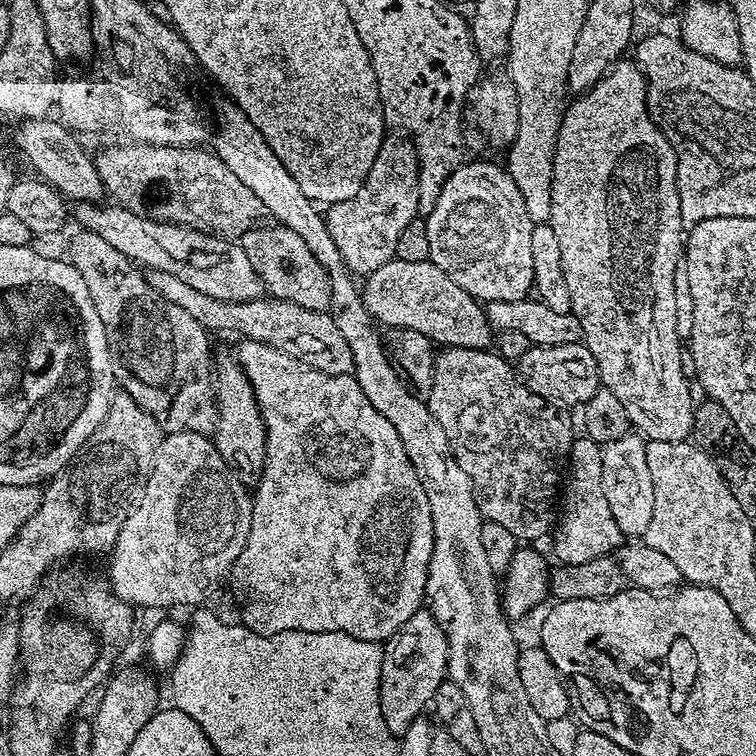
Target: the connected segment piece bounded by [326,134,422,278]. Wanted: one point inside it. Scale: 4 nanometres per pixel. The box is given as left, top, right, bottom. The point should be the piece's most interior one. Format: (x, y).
(366, 227)

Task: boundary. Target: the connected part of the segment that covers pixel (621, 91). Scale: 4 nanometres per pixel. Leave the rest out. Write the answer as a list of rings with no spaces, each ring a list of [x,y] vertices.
[[[621,58],[613,64],[607,74],[597,82],[597,84],[589,88],[587,92],[579,93],[575,97],[576,100],[572,105],[563,109],[560,118],[560,129],[558,130],[558,138],[556,139],[556,149],[554,150],[554,162],[552,163],[552,189],[550,190],[550,218],[548,223],[551,224],[554,235],[558,238],[558,244],[561,246],[561,266],[562,274],[566,280],[567,289],[570,290],[570,306],[571,313],[576,315],[578,322],[581,323],[582,343],[589,348],[590,353],[594,354],[594,359],[600,371],[600,383],[603,387],[610,390],[610,394],[614,394],[618,398],[618,402],[622,402],[622,406],[626,406],[626,414],[628,415],[631,427],[639,430],[648,440],[657,440],[658,442],[684,442],[692,435],[692,418],[694,401],[692,402],[692,392],[690,389],[690,381],[682,374],[682,362],[680,361],[680,353],[682,351],[682,338],[676,333],[676,311],[674,310],[674,274],[676,269],[681,267],[682,253],[684,250],[684,241],[686,239],[686,226],[680,217],[680,207],[678,206],[678,190],[676,189],[676,155],[670,146],[670,142],[664,137],[664,131],[660,129],[659,123],[650,115],[648,106],[648,83],[644,81],[642,70],[631,59]]]

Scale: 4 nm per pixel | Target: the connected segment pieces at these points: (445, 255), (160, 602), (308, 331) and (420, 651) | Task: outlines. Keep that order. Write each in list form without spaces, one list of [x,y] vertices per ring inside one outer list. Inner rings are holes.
[[[476,160],[473,164],[461,163],[453,167],[444,178],[444,185],[431,201],[432,213],[426,216],[426,237],[429,238],[429,256],[442,274],[450,274],[466,294],[481,302],[514,302],[527,300],[533,291],[534,267],[530,254],[530,238],[533,228],[530,214],[526,214],[526,202],[514,186],[507,167],[491,164],[488,160]]]
[[[197,432],[167,433],[152,467],[156,474],[148,485],[143,508],[127,523],[116,551],[113,580],[117,592],[130,600],[144,601],[146,607],[172,610],[175,604],[203,605],[212,587],[231,573],[246,538],[250,538],[253,497],[249,485],[228,467],[215,443]]]
[[[149,268],[144,272],[144,277],[154,290],[158,290],[158,294],[162,294],[162,298],[166,298],[166,302],[174,302],[174,306],[186,310],[186,314],[190,314],[190,318],[194,318],[194,322],[201,324],[209,333],[215,334],[219,328],[225,328],[228,332],[237,332],[237,337],[274,346],[274,350],[282,350],[282,354],[290,354],[290,358],[322,374],[346,376],[351,373],[354,354],[350,354],[346,338],[342,338],[338,326],[334,326],[334,318],[328,312],[306,310],[306,306],[279,300],[271,294],[250,302],[222,302],[218,298],[210,298],[210,294],[194,290],[194,286],[186,286],[182,278],[166,274],[166,270]]]
[[[421,610],[411,616],[389,640],[383,641],[384,657],[380,675],[380,705],[386,730],[403,738],[410,730],[410,722],[425,715],[436,696],[438,686],[448,674],[448,643],[442,626],[432,617],[431,611]]]

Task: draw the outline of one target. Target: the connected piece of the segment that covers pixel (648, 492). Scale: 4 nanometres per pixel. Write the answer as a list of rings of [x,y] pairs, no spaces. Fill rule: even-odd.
[[[629,434],[603,445],[600,461],[602,490],[606,494],[606,502],[610,502],[614,522],[618,522],[625,538],[643,538],[646,526],[650,526],[650,518],[654,515],[654,482],[650,482],[650,466],[646,466],[645,437]]]

